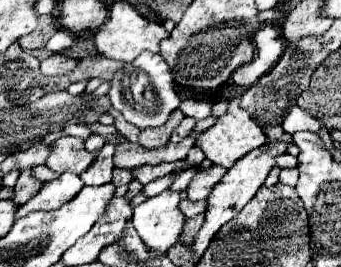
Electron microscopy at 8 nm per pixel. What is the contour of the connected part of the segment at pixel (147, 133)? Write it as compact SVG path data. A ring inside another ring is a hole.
M177 109L177 111L171 115L171 119L169 119L163 127L143 129L141 135L139 135L139 143L141 143L143 147L147 147L147 149L157 149L157 147L161 147L161 145L167 145L171 133L173 133L173 129L183 121L183 117L185 117L183 111Z

